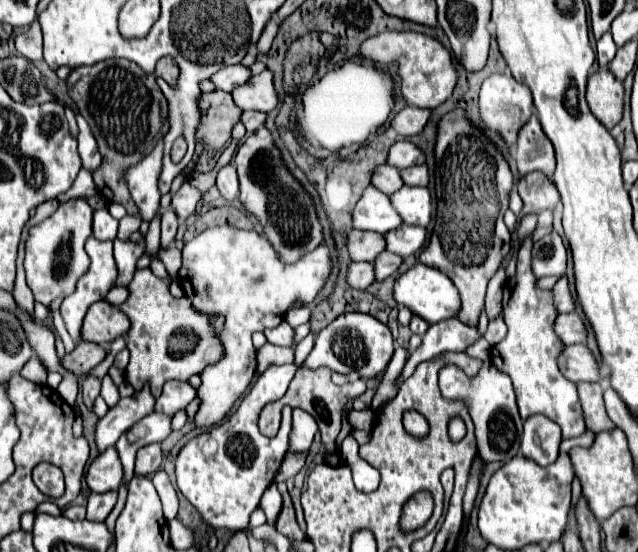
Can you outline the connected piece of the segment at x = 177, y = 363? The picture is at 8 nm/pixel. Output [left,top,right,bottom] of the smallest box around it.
[120,268,222,398]

